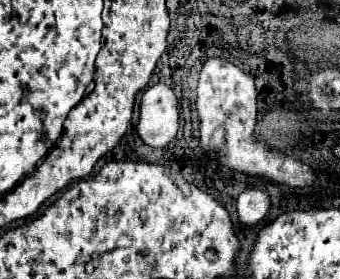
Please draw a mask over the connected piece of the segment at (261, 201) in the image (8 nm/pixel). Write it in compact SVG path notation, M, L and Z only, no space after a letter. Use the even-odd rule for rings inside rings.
M246 189L236 199L238 217L246 225L256 225L262 221L270 209L270 197L262 189Z

